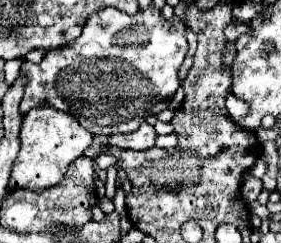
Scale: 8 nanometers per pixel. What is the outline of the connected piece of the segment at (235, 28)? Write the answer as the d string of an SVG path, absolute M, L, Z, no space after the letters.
M233 19L227 27L225 27L225 41L229 43L235 43L243 33L249 33L251 27L247 23L239 23L237 19Z

